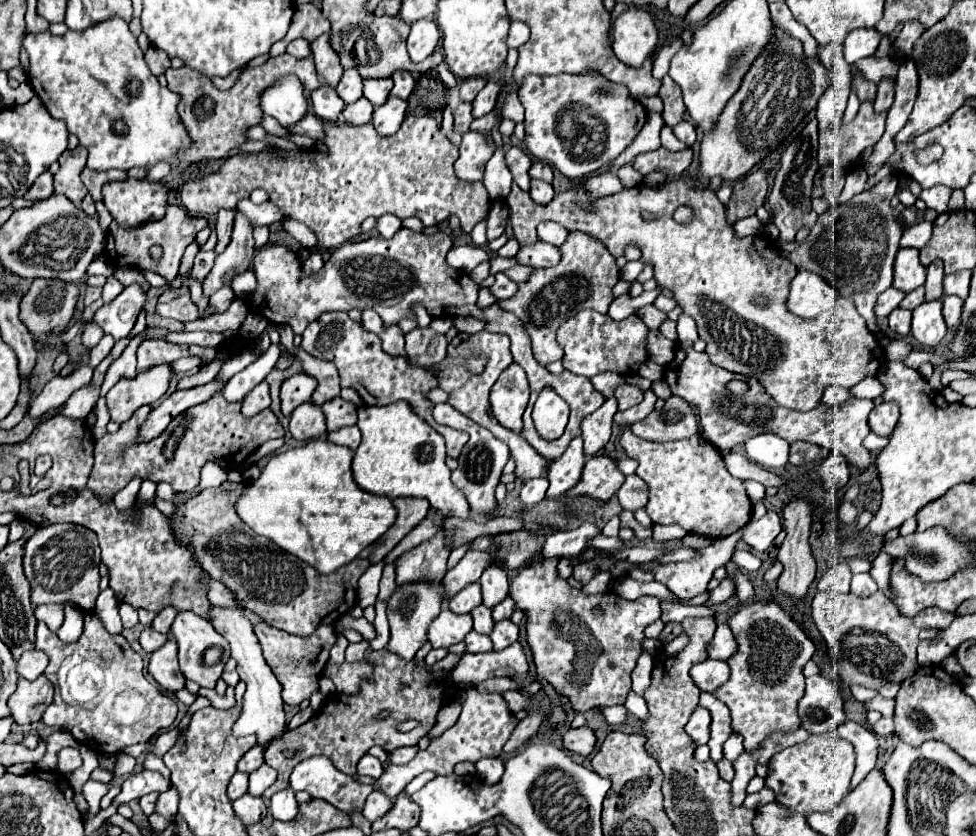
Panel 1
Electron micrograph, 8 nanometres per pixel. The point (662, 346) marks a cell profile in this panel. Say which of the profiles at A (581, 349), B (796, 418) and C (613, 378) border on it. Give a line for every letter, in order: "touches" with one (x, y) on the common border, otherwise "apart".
A: touches (647, 345)
B: touches (674, 356)
C: apart

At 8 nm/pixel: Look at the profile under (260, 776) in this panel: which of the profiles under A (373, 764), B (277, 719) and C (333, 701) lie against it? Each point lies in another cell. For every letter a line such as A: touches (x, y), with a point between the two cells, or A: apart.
A: apart
B: apart
C: touches (275, 779)

